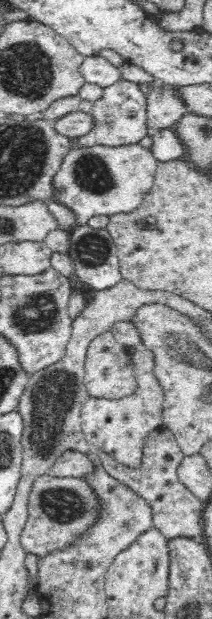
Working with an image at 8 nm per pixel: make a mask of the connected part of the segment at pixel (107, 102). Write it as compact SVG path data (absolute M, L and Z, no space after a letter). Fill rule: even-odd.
M121 78L115 84L103 88L103 94L93 102L89 112L94 118L93 128L85 136L75 138L77 145L125 146L138 143L141 138L148 135L146 104L146 94L137 83L129 80Z

